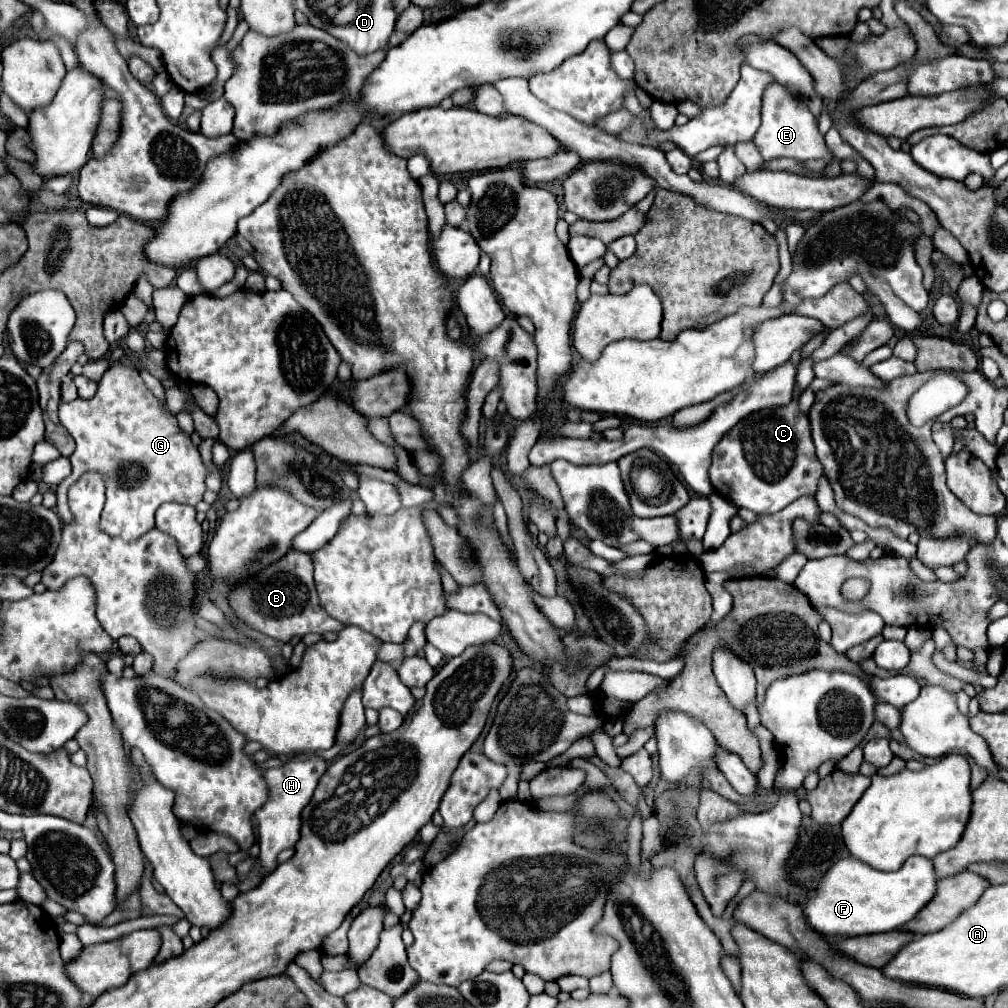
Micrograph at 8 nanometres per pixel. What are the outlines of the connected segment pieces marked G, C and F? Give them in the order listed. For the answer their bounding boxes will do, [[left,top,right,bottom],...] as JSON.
[[57,363,207,541],[709,399,823,515],[803,857,937,935]]

